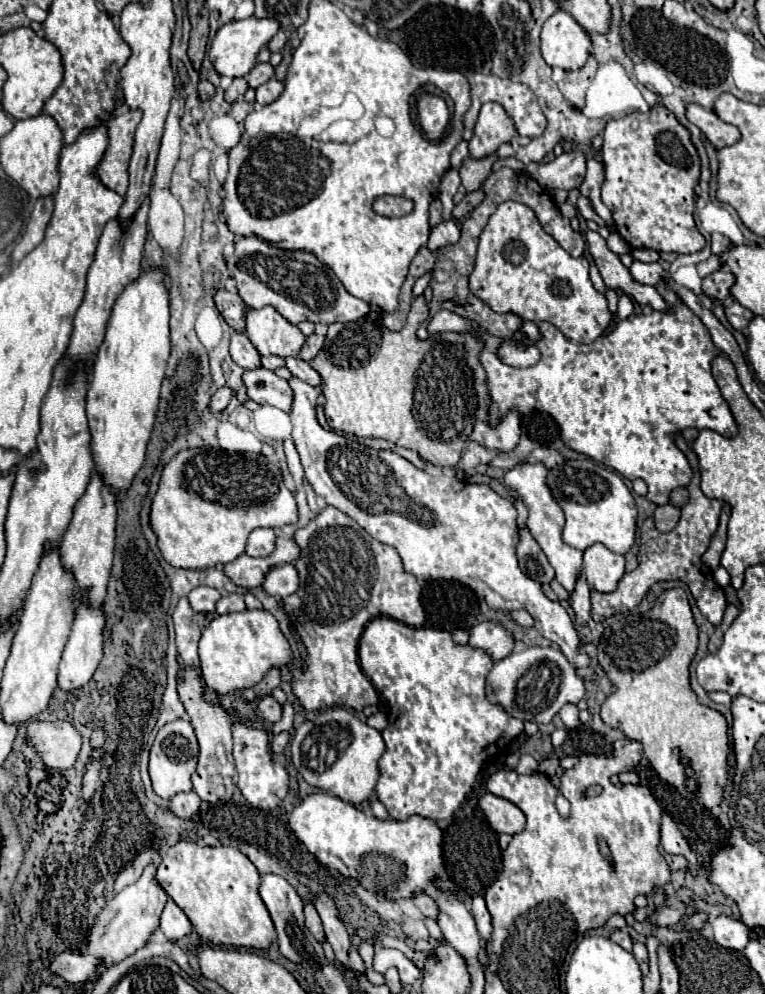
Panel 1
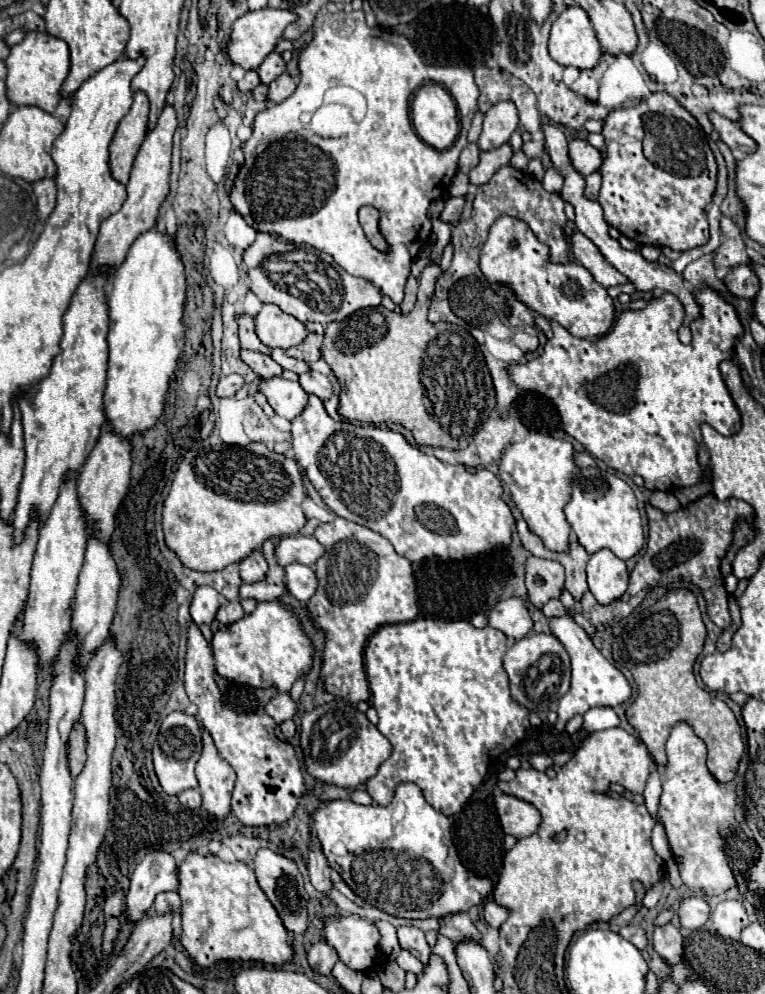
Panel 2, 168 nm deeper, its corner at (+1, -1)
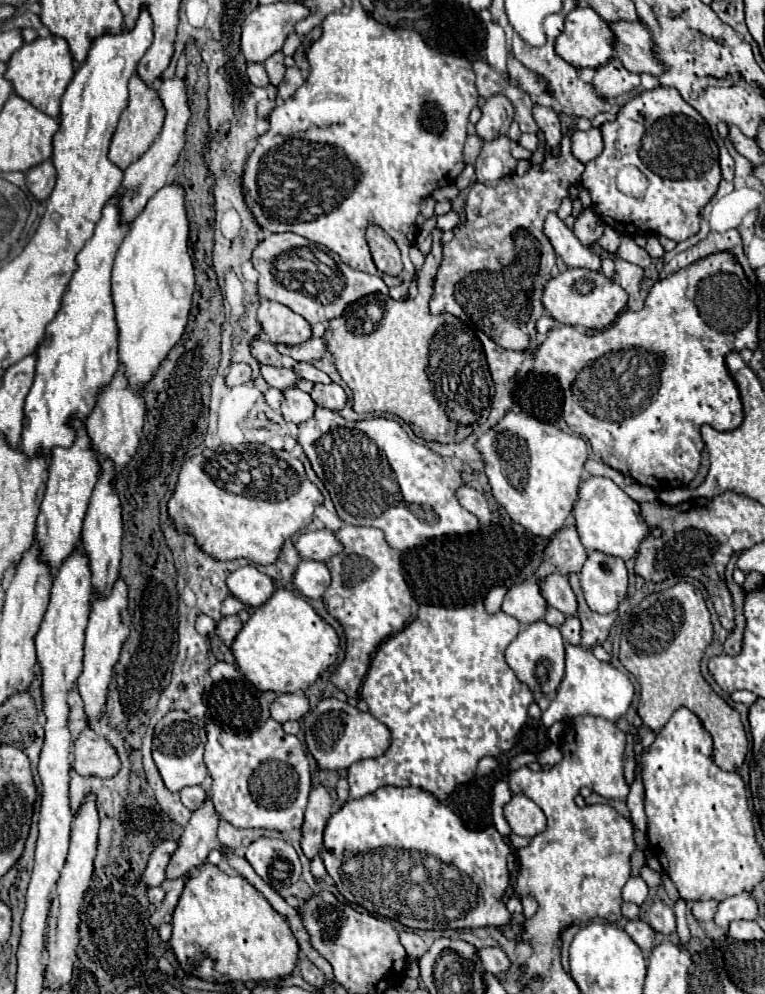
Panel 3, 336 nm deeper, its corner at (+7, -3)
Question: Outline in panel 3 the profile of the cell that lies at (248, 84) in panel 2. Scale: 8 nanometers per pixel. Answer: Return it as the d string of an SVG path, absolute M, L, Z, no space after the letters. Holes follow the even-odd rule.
M250 63L248 69L246 69L246 75L248 75L248 81L256 87L266 87L268 85L268 79L266 79L266 71L260 63Z

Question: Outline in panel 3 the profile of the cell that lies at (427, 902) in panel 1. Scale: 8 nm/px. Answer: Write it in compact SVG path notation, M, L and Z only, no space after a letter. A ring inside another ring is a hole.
M482 947L482 949L476 949L476 953L478 953L480 961L482 961L482 967L486 971L490 971L492 975L498 975L500 971L506 971L510 967L508 957L498 947Z

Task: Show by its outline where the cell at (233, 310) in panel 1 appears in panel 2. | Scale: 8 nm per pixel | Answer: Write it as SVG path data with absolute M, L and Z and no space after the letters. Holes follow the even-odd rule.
M250 315L238 317L238 325L240 325L240 343L242 343L242 349L260 351L264 355L270 355L270 349L258 339L256 329L254 329L254 319Z

